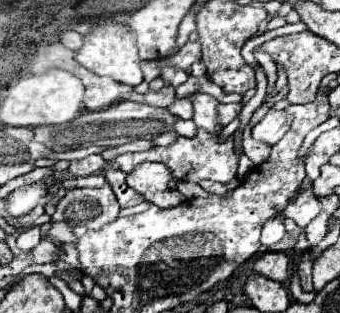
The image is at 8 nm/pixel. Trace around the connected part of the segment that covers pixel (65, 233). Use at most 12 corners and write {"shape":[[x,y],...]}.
{"shape":[[66,223],[54,227],[42,237],[60,243],[76,243],[72,229]]}

